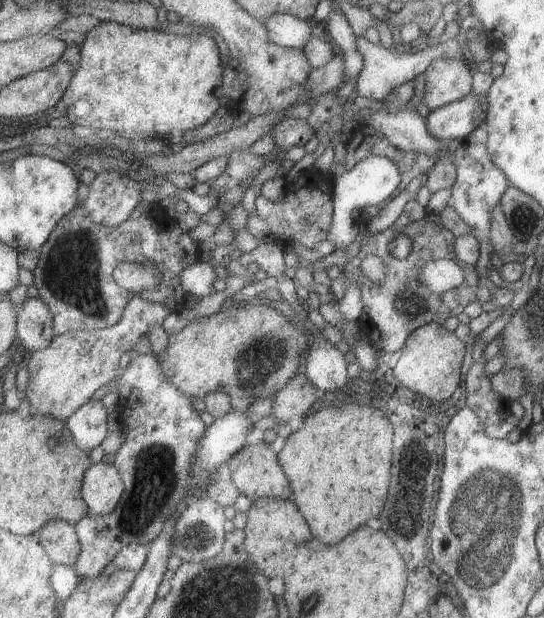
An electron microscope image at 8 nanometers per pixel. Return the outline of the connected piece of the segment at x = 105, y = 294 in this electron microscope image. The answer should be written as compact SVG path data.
M144 199L132 216L118 226L98 224L82 204L61 218L42 247L32 272L33 285L53 312L56 335L71 330L102 330L117 325L124 318L128 303L137 294L122 288L114 278L114 271L121 262L145 266L150 257L154 265L167 274L167 282L154 290L153 301L165 304L171 312L183 314L187 306L183 297L182 273L191 259L200 261L200 256L197 252L192 258L183 251L185 247L176 238L182 232L177 222L178 218L166 214L159 204Z

